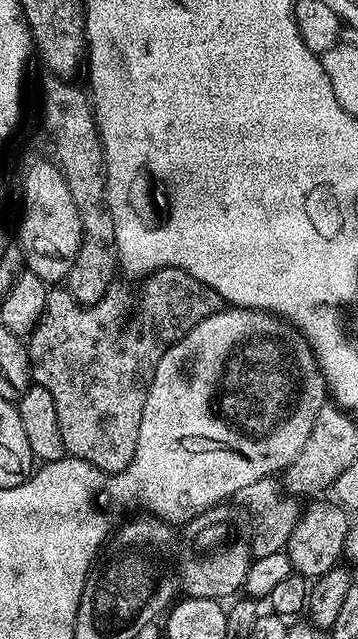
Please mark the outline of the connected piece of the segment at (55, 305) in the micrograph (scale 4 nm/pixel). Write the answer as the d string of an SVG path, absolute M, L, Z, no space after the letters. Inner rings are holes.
M159 269L148 274L139 285L137 293L113 287L102 300L88 306L79 305L67 288L49 288L44 314L26 341L33 382L46 387L54 398L65 454L98 467L106 475L123 474L132 462L136 432L144 421L146 395L154 379L158 359L166 355L171 345L198 327L202 319L210 319L210 315L219 313L222 308L218 291L206 287L206 283L181 269Z

